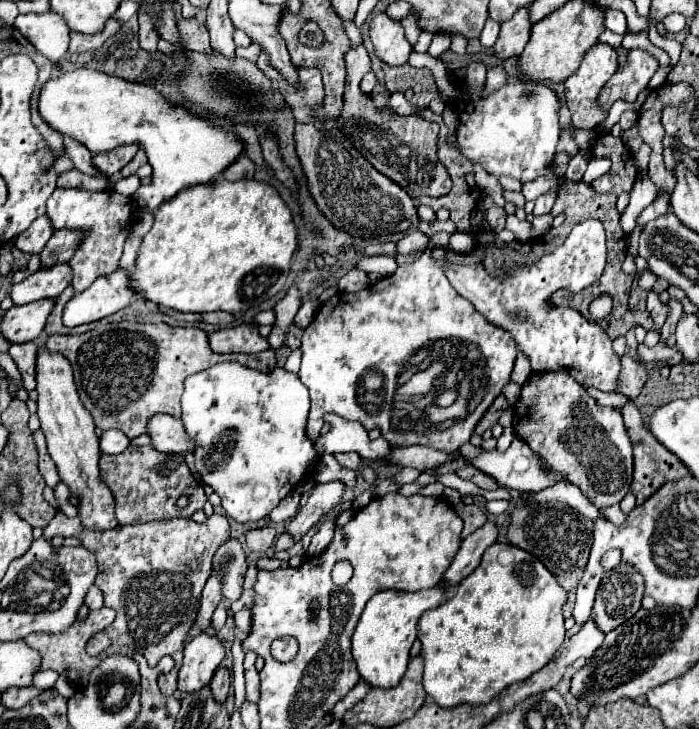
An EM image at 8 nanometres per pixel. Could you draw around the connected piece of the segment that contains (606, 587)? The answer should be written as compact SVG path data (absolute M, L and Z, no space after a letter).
M618 566L606 572L594 602L594 622L602 632L618 628L640 610L642 596L642 576L634 568Z

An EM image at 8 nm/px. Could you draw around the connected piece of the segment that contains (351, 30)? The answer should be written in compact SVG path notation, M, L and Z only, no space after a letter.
M343 21L344 30L351 41L353 47L357 47L362 44L362 36L360 30L353 22Z

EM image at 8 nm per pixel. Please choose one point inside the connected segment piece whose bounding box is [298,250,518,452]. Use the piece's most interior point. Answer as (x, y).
(405, 321)

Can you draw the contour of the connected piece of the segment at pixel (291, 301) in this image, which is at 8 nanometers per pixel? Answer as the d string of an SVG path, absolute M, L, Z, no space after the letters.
M290 286L286 290L284 298L278 300L278 304L272 308L276 314L276 320L274 320L272 332L268 336L270 350L278 350L278 348L286 346L286 334L290 332L290 326L292 326L294 316L296 316L300 306L302 306L302 294L296 286Z

